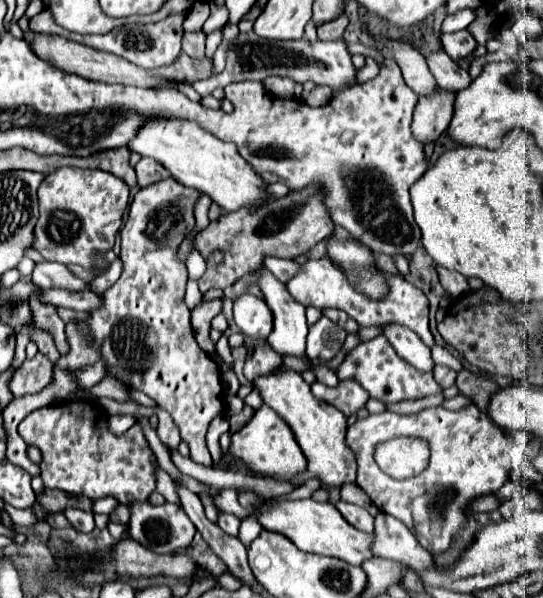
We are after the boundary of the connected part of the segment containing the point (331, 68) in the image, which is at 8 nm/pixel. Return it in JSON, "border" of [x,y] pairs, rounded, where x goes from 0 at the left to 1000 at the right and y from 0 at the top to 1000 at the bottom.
{"border":[[[471,54],[442,57],[431,70],[424,70],[416,84],[416,114],[405,127],[390,127],[379,134],[368,134],[354,140],[354,147],[368,161],[390,157],[398,147],[416,147],[427,137],[446,134],[486,134],[494,127],[527,127],[545,137],[582,137],[586,144],[608,144],[615,154],[626,151],[634,140],[648,137],[656,127],[656,114],[648,110],[648,94],[641,87],[641,74],[634,67],[619,70],[567,70],[567,67],[534,67],[534,70],[512,70],[512,67],[486,67],[471,60]]]}

